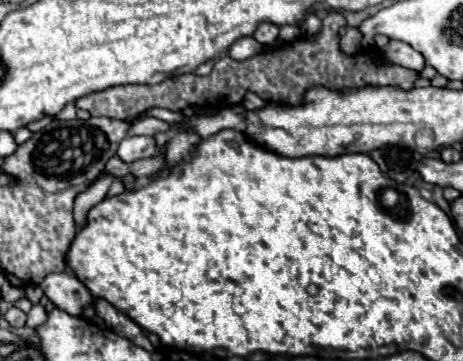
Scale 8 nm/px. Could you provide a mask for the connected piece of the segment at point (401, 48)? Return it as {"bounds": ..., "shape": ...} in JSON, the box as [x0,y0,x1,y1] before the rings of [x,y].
{"bounds":[382,40,426,70],"shape":[[[390,40],[382,48],[382,58],[394,64],[400,64],[404,68],[410,68],[410,70],[422,70],[426,66],[424,56],[420,52],[416,52],[406,42],[398,42],[398,40]]]}

